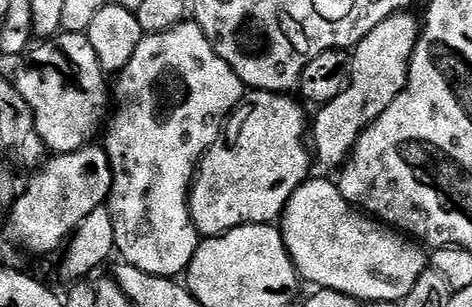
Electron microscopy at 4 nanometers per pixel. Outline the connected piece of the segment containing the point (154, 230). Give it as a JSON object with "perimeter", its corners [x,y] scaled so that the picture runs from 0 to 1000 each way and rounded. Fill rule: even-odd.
{"perimeter":[[[383,72],[350,104],[307,114],[292,163],[284,163],[284,189],[244,251],[246,274],[242,261],[246,368],[235,368],[216,443],[216,479],[229,495],[237,544],[237,625],[225,671],[242,723],[252,844],[292,866],[292,879],[309,879],[309,893],[388,902],[428,779],[398,681],[407,593],[426,505],[468,453],[479,381],[521,309],[504,241],[456,176],[453,150],[439,140],[428,150],[424,88],[415,75]]]}

